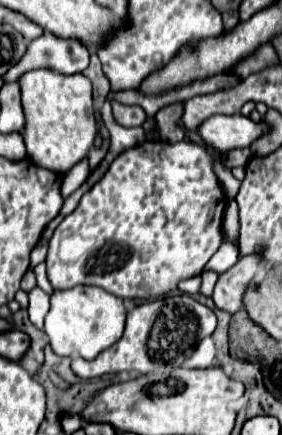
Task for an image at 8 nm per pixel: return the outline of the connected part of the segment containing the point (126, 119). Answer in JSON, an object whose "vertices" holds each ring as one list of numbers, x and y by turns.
{"vertices":[[112,100,112,114,114,114,114,120,120,124,120,126,142,126,146,122,146,112,142,108,134,108,134,106,122,106,120,102]]}

